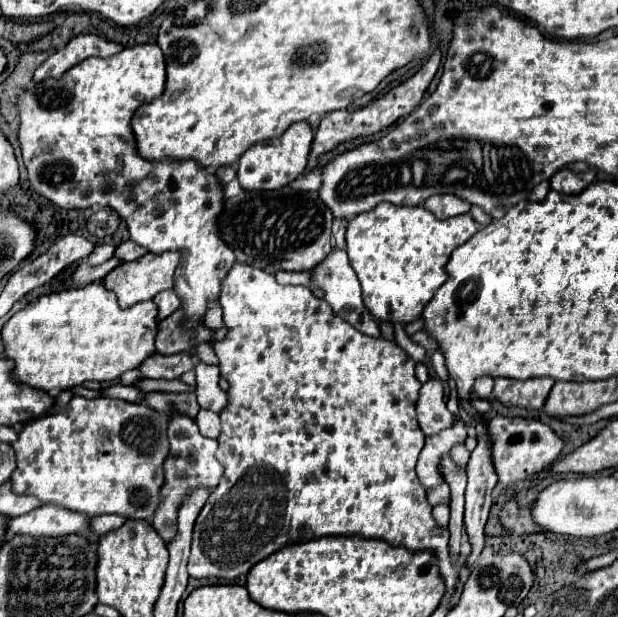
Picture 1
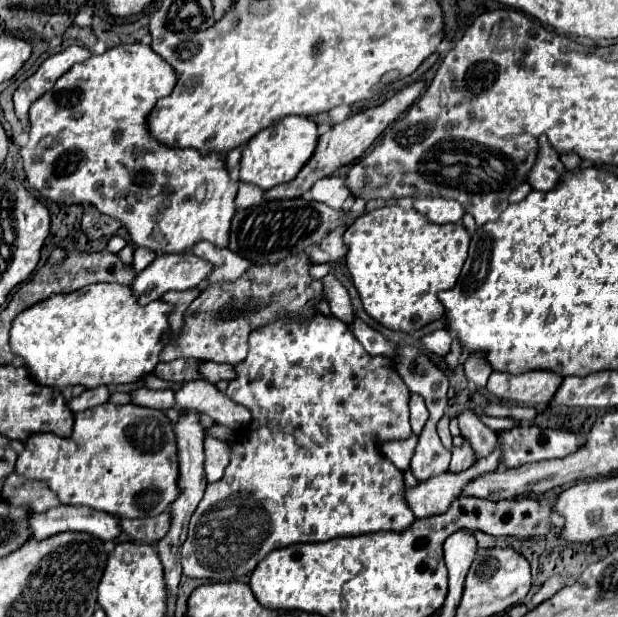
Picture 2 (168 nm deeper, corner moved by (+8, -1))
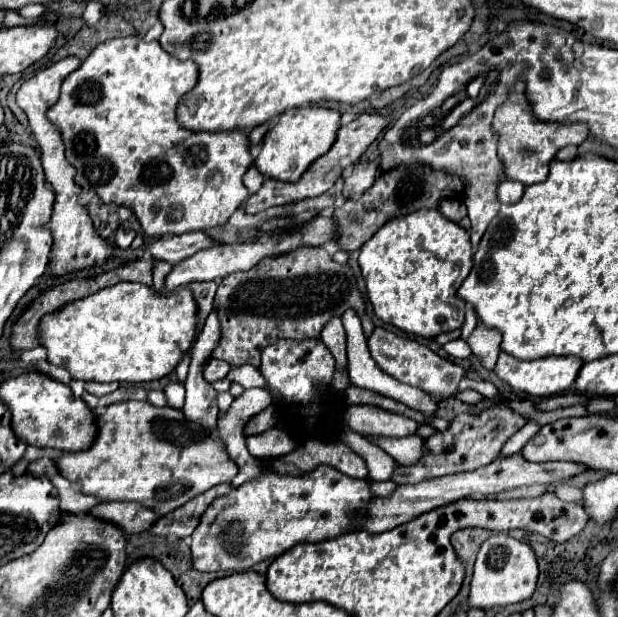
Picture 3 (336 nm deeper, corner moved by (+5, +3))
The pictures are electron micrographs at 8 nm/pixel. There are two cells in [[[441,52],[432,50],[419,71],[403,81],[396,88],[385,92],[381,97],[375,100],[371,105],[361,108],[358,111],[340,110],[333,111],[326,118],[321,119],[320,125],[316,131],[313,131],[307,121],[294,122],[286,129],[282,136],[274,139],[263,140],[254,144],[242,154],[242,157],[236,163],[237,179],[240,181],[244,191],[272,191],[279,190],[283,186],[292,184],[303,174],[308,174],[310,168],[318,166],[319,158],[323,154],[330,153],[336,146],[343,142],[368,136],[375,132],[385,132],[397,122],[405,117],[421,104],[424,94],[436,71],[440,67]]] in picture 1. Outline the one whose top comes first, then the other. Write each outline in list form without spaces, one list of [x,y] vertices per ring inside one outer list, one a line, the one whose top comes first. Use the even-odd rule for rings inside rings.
[[[432,50],[432,52],[426,56],[425,63],[423,63],[416,74],[407,81],[400,83],[396,88],[391,89],[391,91],[385,92],[381,97],[371,103],[371,105],[361,108],[358,111],[351,111],[349,109],[333,111],[329,113],[326,118],[321,119],[320,125],[315,131],[315,138],[311,144],[311,153],[309,153],[305,174],[308,174],[310,168],[319,165],[319,158],[323,157],[323,154],[330,153],[331,150],[334,150],[336,146],[343,142],[348,142],[361,136],[368,136],[375,132],[385,132],[385,130],[397,124],[399,120],[409,117],[410,113],[413,113],[413,110],[423,101],[424,94],[440,67],[440,60],[441,52],[439,50]]]
[[[307,121],[294,122],[282,136],[254,144],[236,163],[237,179],[244,191],[272,191],[292,184],[307,169],[315,131]]]

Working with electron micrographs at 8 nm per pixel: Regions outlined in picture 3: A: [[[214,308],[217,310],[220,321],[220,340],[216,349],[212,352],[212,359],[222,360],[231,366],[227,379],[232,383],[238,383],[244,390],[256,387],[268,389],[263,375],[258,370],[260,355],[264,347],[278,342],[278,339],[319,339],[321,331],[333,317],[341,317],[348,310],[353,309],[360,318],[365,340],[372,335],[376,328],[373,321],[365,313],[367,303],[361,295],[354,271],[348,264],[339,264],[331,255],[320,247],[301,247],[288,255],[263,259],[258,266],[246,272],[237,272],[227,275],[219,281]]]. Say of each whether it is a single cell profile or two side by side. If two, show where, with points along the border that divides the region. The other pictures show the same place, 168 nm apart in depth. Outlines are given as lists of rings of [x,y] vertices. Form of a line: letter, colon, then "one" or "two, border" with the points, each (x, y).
A: two, border (231, 366), (249, 363), (257, 368)

